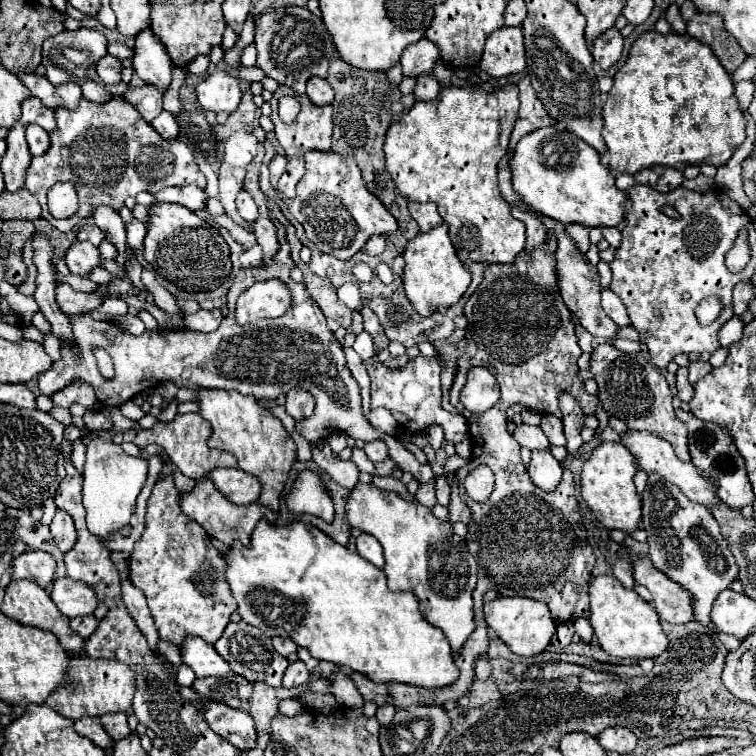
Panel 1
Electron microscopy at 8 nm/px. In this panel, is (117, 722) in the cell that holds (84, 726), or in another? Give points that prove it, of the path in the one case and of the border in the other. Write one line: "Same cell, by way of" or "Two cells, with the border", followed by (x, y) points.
Two cells, with the border (99, 718), (102, 727), (110, 736), (110, 739), (113, 741), (113, 744)

